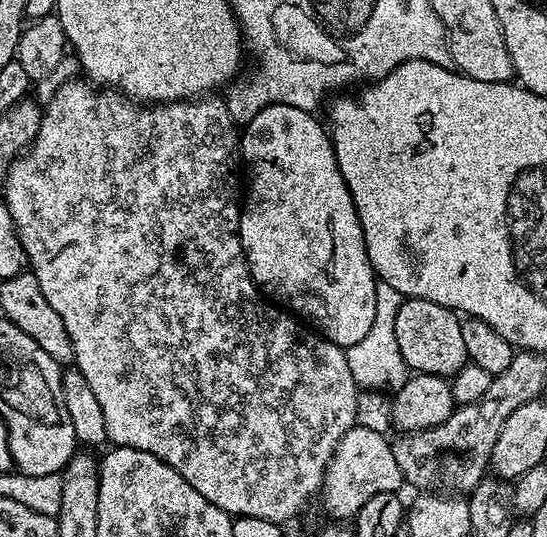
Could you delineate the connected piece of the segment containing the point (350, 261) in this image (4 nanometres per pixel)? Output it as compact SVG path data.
M273 102L261 112L257 112L257 116L253 116L253 120L249 120L242 127L239 150L241 151L242 165L245 167L245 197L241 202L239 216L239 239L251 279L255 281L255 285L259 287L260 291L268 299L276 298L283 308L290 311L292 315L298 316L304 323L310 324L333 344L346 348L357 344L357 340L365 340L365 336L369 336L369 328L373 325L373 315L377 313L377 288L375 287L377 279L367 255L365 240L361 232L361 220L357 216L353 196L341 176L341 168L337 168L335 149L331 146L330 133L325 129L324 123L322 126L315 117L316 115L310 110Z

